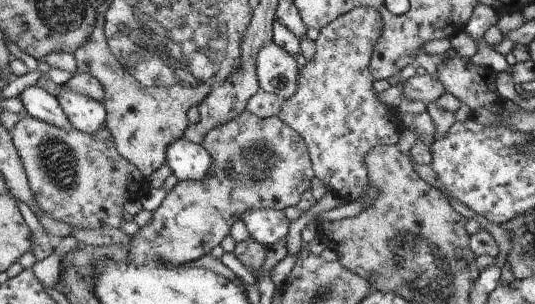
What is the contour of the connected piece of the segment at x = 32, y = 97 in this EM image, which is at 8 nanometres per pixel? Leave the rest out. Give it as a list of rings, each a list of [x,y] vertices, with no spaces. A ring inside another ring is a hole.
[[[32,85],[24,88],[17,95],[17,98],[21,101],[25,114],[31,118],[57,126],[57,128],[63,128],[66,131],[72,129],[71,124],[65,118],[65,114],[61,112],[55,97],[48,94],[44,89]]]

